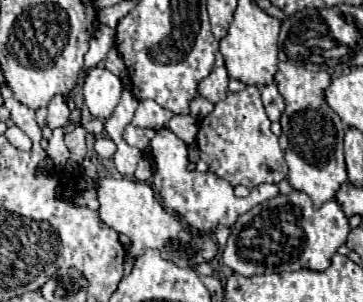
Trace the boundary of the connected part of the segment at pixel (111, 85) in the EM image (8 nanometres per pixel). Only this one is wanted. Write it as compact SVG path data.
M97 65L87 71L85 83L83 83L83 95L85 105L97 119L111 117L113 109L117 107L121 99L121 81L111 71L107 71L103 65Z

